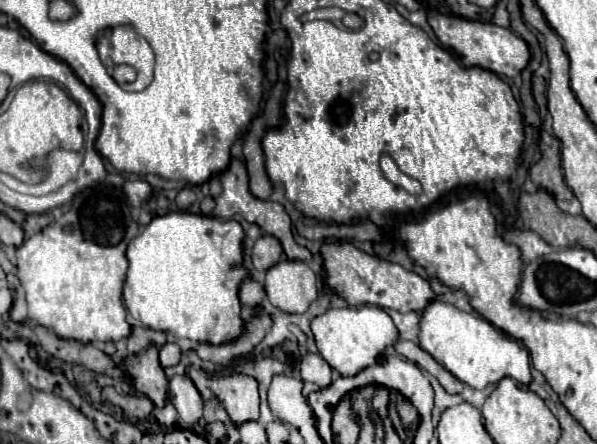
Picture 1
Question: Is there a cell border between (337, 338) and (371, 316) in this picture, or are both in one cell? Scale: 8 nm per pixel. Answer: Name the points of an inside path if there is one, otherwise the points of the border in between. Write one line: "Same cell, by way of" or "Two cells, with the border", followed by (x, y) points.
Same cell, by way of (352, 326)

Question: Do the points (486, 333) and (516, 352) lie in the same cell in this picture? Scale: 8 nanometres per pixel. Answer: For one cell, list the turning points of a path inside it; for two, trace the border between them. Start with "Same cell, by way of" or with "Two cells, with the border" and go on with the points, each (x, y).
Same cell, by way of (497, 349)

